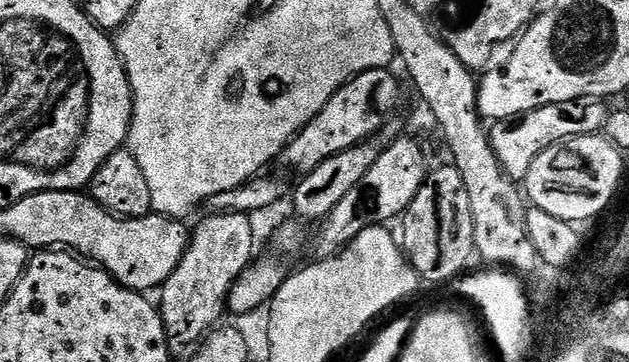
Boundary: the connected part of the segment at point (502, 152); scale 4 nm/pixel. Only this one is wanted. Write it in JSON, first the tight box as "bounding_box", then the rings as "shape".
{"bounding_box":[488,98,610,180],"shape":[[[581,98],[578,102],[563,104],[547,104],[543,108],[535,108],[522,114],[516,120],[497,120],[488,131],[489,142],[493,145],[495,156],[502,170],[514,180],[523,180],[535,158],[545,149],[557,142],[565,142],[569,138],[585,135],[600,135],[609,121],[610,107],[604,101]]]}

